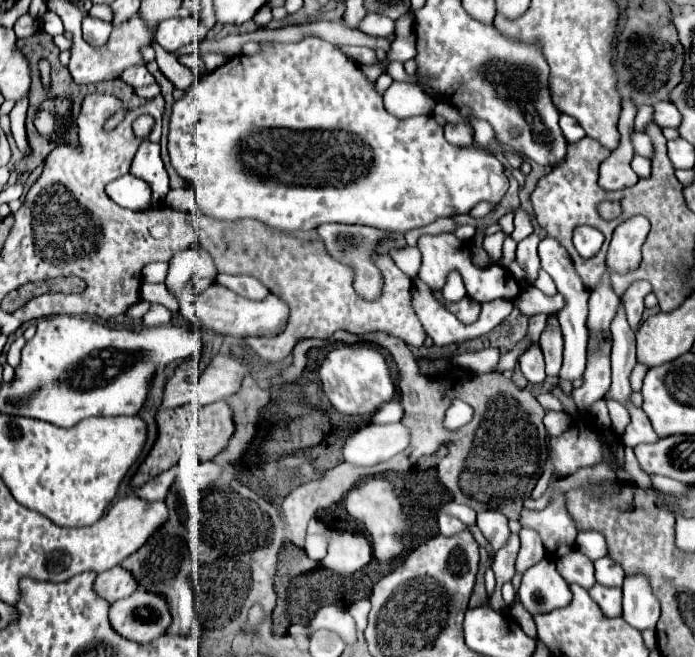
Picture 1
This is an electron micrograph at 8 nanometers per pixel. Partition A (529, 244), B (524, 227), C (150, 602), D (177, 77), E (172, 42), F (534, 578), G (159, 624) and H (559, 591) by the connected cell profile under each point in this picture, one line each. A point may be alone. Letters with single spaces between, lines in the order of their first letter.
A
B
C G
D
E
F H

